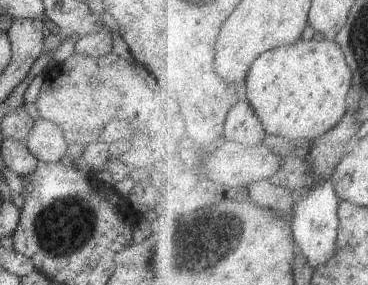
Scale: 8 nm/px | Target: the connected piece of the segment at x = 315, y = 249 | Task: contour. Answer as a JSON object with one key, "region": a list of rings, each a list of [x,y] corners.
{"region":[[[333,178],[312,187],[309,193],[297,194],[297,206],[293,217],[294,235],[302,253],[305,253],[314,267],[324,265],[338,251],[340,237],[340,207],[343,199],[337,191]]]}

